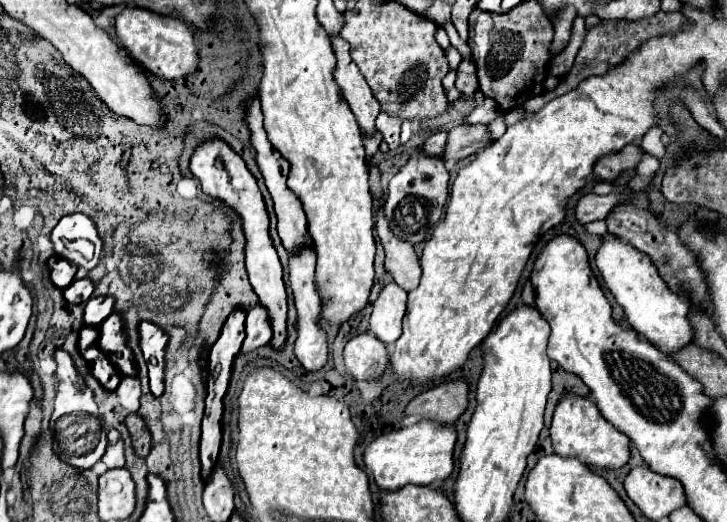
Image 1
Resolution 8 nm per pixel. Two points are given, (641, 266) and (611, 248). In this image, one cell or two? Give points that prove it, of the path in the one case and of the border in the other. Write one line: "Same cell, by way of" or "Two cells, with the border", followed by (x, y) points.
Same cell, by way of (640, 267)

